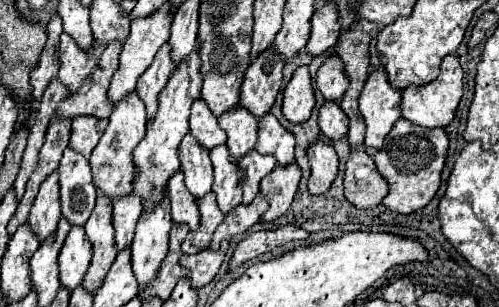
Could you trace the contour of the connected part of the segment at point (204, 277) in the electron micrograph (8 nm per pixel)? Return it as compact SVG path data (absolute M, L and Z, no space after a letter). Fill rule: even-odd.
M222 243L220 249L216 249L216 251L204 249L196 255L182 255L180 257L180 265L190 269L190 281L192 281L194 289L208 285L216 277L218 269L224 261L226 249L228 249L228 243Z

